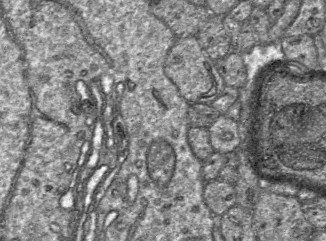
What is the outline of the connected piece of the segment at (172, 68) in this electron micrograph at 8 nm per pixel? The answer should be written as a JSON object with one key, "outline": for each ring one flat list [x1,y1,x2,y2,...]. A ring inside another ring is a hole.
{"outline":[[196,36,177,38,165,60,165,75,189,104,209,104,221,94,225,83,215,62,203,51]]}

